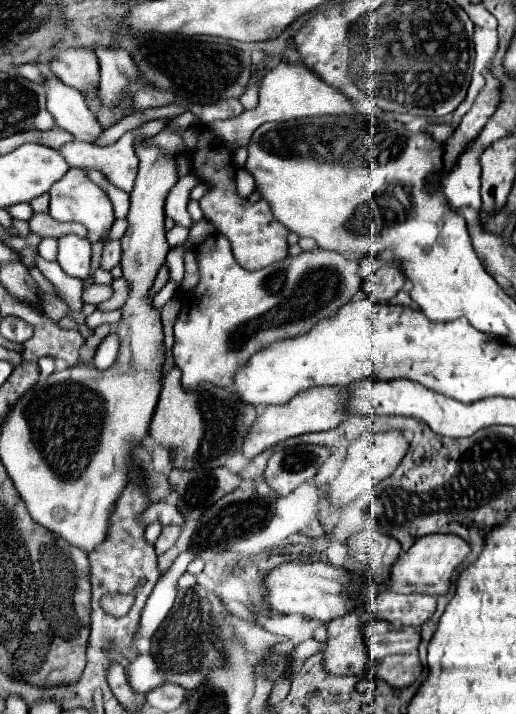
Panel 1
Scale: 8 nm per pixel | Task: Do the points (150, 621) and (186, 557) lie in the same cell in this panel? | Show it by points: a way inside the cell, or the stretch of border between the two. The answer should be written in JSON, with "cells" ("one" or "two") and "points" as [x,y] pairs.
{"cells":"one","points":[[165,589]]}

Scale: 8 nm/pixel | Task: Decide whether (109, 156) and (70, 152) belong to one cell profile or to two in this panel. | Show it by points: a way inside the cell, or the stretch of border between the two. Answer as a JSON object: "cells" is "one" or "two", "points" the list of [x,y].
{"cells":"one","points":[[90,152]]}

